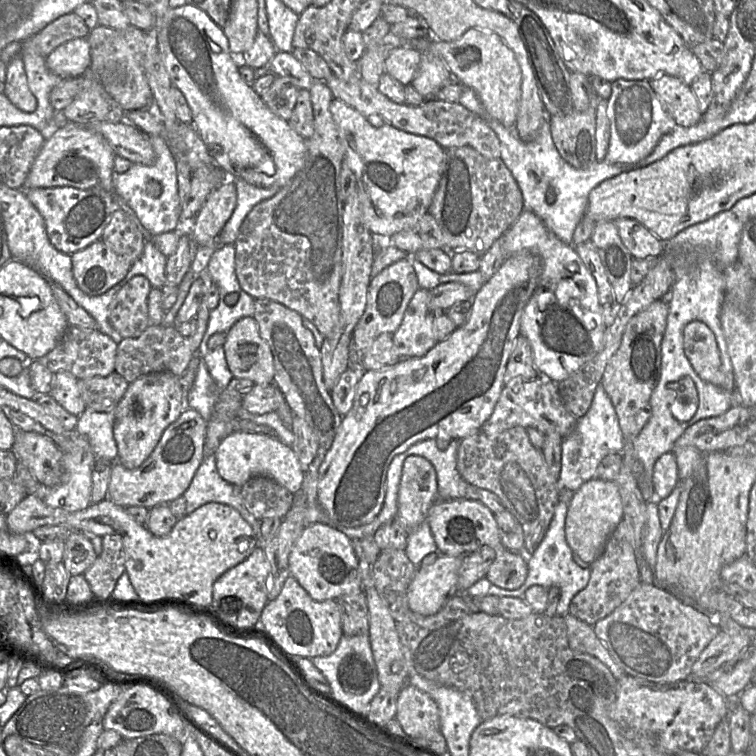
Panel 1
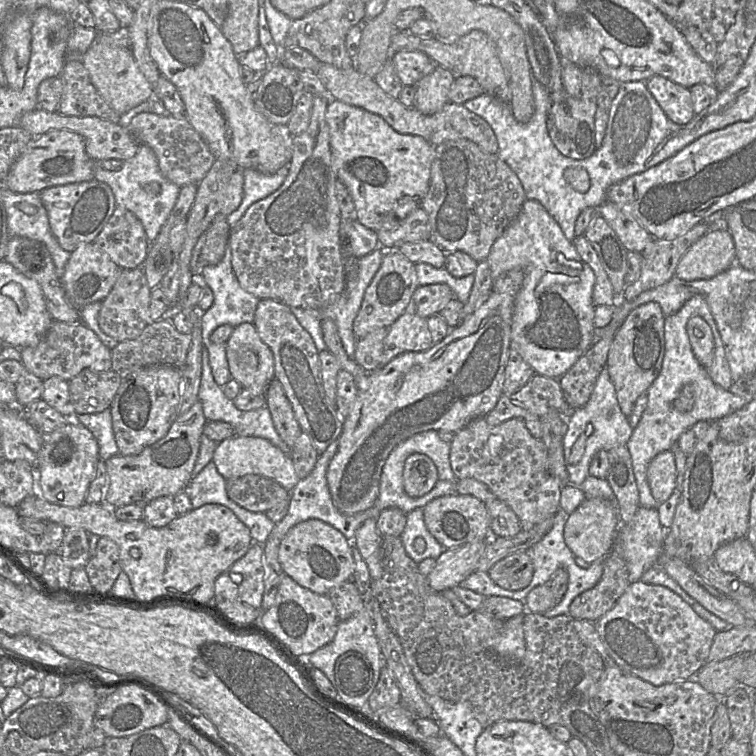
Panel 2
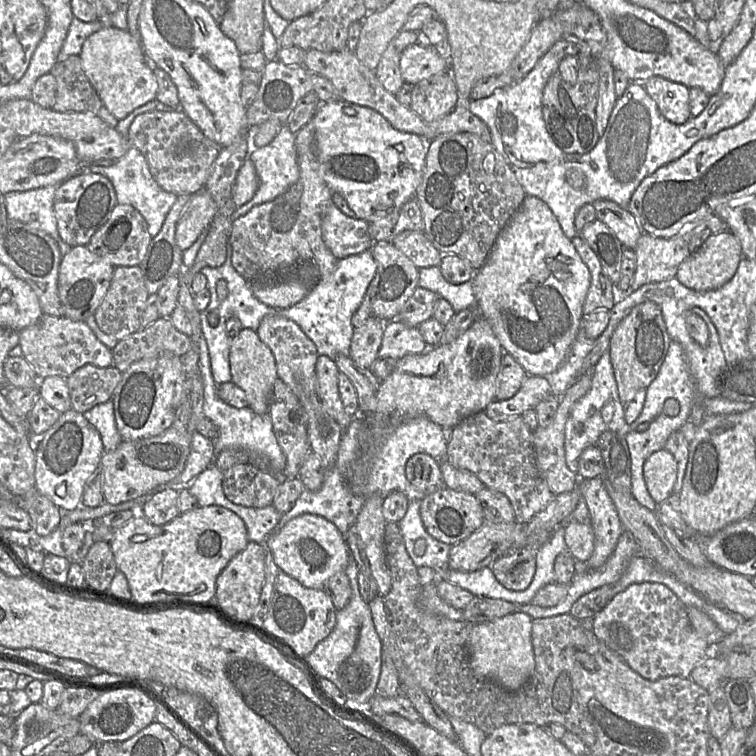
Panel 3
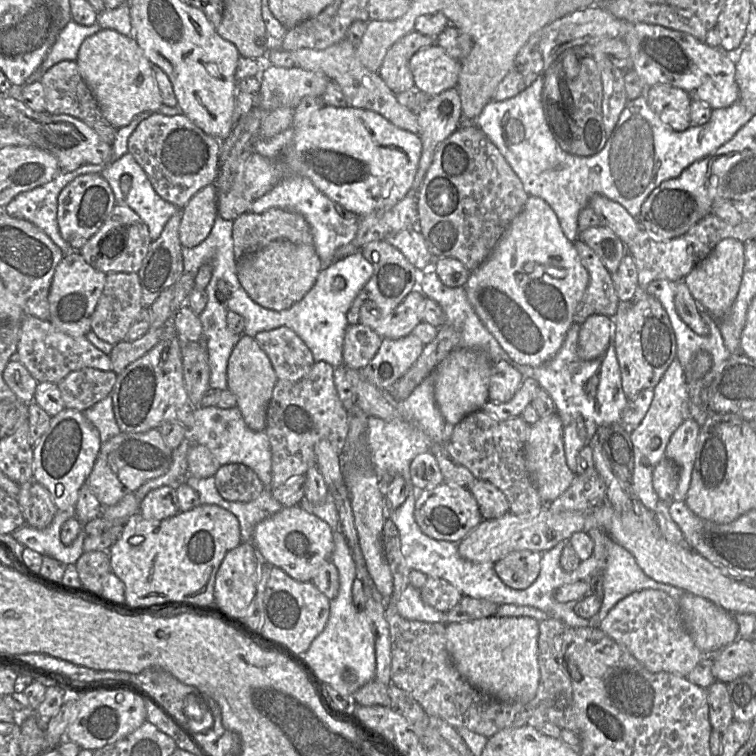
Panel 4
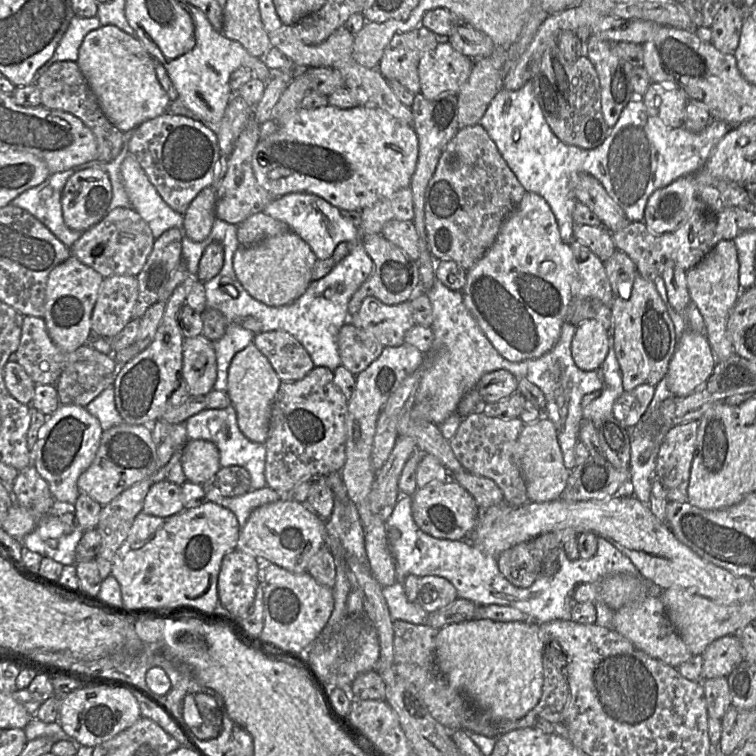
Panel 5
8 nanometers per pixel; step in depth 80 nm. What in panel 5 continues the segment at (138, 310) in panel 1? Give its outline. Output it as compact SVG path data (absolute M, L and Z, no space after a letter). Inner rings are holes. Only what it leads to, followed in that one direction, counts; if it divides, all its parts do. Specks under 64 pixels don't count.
M135 276L104 278L91 315L92 334L109 340L122 331L133 318L138 292Z

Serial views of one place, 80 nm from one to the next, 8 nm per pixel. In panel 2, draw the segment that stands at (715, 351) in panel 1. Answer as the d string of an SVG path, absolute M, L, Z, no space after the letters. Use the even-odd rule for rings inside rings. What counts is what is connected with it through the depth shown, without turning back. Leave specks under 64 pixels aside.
M691 317L686 324L686 331L692 351L702 367L708 368L714 358L714 338L707 322L699 317Z

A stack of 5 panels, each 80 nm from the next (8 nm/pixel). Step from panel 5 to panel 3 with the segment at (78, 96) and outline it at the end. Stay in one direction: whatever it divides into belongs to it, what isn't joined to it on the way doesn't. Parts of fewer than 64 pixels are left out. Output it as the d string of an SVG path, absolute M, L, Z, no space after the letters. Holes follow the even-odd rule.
M79 55L57 62L50 72L57 83L52 109L58 112L91 112L116 129L119 120L105 107L88 80Z

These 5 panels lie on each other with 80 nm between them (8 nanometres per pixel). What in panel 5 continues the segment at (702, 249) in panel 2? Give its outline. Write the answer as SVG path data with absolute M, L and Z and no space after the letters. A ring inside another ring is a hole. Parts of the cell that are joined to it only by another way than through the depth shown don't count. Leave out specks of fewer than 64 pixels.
M733 240L717 243L695 266L686 271L687 288L705 323L705 334L710 343L716 363L735 354L727 323L730 313L742 291L739 286L738 253Z

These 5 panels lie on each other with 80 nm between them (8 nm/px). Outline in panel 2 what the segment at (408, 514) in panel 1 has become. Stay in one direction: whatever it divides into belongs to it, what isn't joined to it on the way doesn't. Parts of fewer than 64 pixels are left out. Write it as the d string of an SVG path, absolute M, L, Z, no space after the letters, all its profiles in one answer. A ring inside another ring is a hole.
M413 453L406 458L403 469L403 486L410 497L421 497L427 494L437 481L437 468L428 456Z

